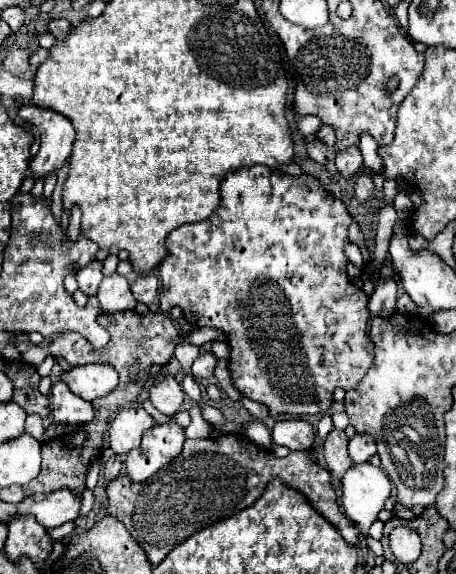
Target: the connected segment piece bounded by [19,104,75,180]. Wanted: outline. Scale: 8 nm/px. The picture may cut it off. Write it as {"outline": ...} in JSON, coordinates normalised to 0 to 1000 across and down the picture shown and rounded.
{"outline":[[[72,181],[46,185],[42,202],[77,216],[90,230],[90,258],[81,272],[72,272],[64,300],[72,314],[94,314],[103,303],[129,296],[147,282],[164,244],[160,216],[143,202],[99,188],[81,188]]]}

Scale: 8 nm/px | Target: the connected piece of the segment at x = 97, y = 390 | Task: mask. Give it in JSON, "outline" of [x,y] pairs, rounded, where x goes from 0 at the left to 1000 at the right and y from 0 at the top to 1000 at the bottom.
{"outline":[[[191,634],[164,638],[151,648],[138,648],[134,662],[191,700],[235,690],[261,669],[261,652],[235,634]]]}

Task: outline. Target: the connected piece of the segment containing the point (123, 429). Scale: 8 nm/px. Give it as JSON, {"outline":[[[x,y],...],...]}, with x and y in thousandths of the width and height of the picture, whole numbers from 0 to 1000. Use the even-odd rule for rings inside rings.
{"outline":[[[314,711],[265,714],[239,742],[239,780],[252,791],[283,791],[305,777],[314,749],[327,749],[336,739],[336,728]]]}

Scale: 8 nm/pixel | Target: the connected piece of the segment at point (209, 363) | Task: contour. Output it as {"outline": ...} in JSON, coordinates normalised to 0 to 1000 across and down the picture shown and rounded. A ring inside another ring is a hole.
{"outline":[[[445,613],[428,624],[423,638],[419,638],[419,652],[423,659],[432,662],[454,662],[454,659],[467,659],[467,645],[471,645],[471,634],[476,634],[476,624],[467,613]]]}

